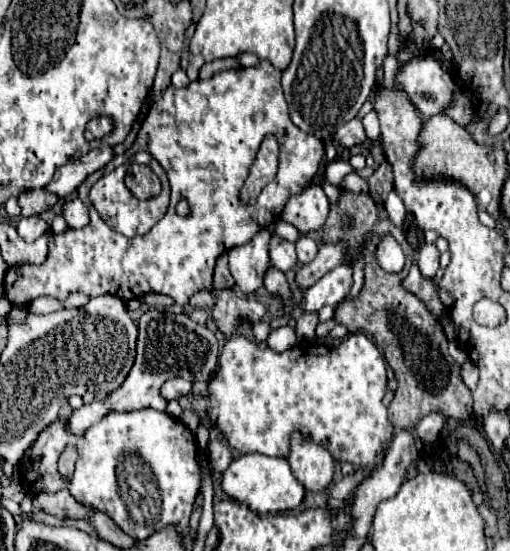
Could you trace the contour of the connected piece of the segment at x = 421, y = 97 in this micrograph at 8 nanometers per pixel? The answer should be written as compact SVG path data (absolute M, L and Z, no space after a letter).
M432 56L410 60L396 74L396 82L408 92L412 104L418 108L424 120L442 114L450 106L454 106L452 78Z

